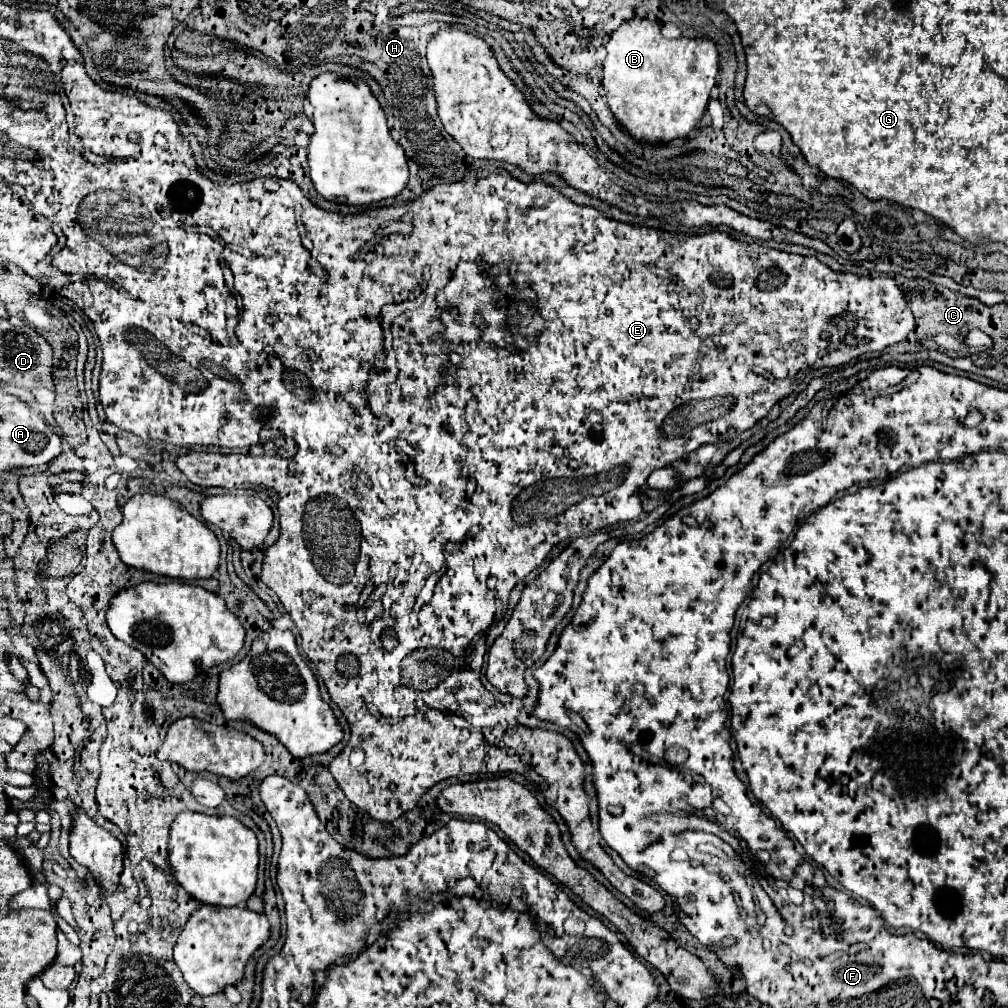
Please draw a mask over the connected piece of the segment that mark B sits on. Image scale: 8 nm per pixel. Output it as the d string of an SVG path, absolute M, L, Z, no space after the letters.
M632 18L606 44L602 86L618 124L634 140L660 146L690 136L706 112L718 70L720 58L714 42L706 38L668 40L660 34L658 22Z

